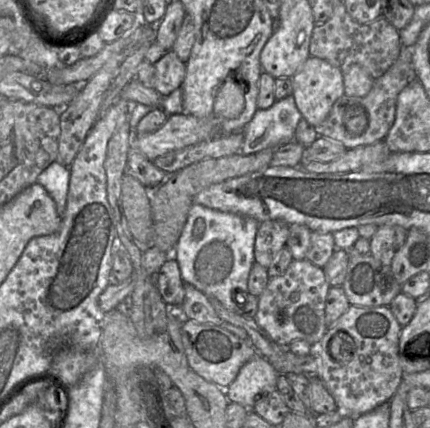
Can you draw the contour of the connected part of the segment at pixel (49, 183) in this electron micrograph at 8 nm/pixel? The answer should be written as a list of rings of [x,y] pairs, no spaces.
[[[52,162],[37,178],[56,204],[57,213],[62,216],[66,209],[70,182],[70,169],[58,162]]]

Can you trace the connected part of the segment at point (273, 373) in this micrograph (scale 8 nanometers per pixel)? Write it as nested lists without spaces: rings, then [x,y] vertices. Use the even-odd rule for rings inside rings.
[[[260,354],[246,362],[235,380],[225,389],[229,402],[253,409],[256,399],[277,387],[279,373]]]

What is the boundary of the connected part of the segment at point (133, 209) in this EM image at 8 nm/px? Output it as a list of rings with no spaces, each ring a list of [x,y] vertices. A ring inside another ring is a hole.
[[[267,148],[250,155],[238,152],[221,158],[204,159],[167,174],[166,179],[155,189],[146,188],[130,172],[125,172],[121,179],[121,202],[129,231],[137,241],[148,245],[148,248],[156,246],[169,255],[173,254],[193,205],[193,197],[213,184],[264,170],[270,166],[274,150],[275,148]]]

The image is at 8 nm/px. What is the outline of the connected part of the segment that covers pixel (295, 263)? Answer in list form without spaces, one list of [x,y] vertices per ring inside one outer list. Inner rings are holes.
[[[293,259],[282,275],[270,278],[260,294],[255,320],[281,346],[289,346],[296,339],[315,346],[328,329],[325,321],[325,307],[330,287],[323,268],[307,259]]]

